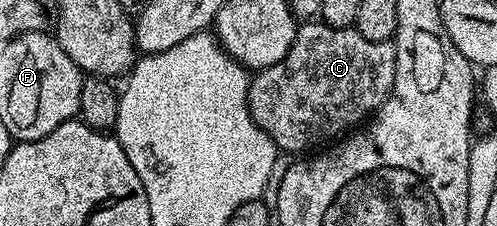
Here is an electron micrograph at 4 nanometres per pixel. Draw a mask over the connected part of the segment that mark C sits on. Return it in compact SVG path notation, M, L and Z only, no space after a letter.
M323 21L301 22L286 57L251 76L248 85L250 117L273 139L281 152L300 151L323 139L335 140L349 129L363 124L382 106L394 85L395 64L395 42L366 41L352 27L331 27Z

